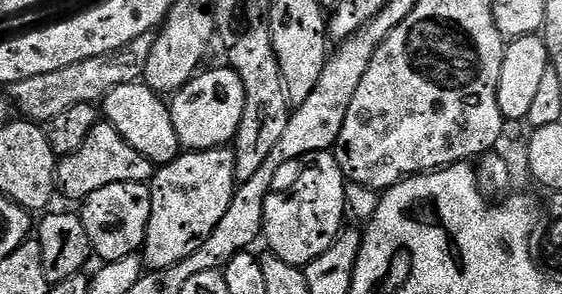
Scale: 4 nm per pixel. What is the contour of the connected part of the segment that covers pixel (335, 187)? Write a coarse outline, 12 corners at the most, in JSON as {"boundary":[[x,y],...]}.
{"boundary":[[333,152],[270,192],[263,242],[302,268],[346,225]]}

